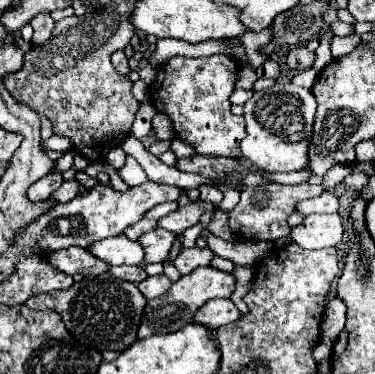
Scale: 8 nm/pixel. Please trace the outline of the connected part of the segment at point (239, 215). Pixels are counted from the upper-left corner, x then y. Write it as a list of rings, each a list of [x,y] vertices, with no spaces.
[[[269,183],[269,185],[257,185],[257,187],[245,187],[241,191],[241,201],[233,211],[229,211],[229,227],[243,239],[251,241],[277,241],[281,237],[287,237],[291,233],[291,227],[287,223],[287,217],[295,213],[295,207],[303,199],[317,197],[325,191],[323,185],[311,185],[311,183],[301,183],[301,185],[279,185],[279,183]]]

